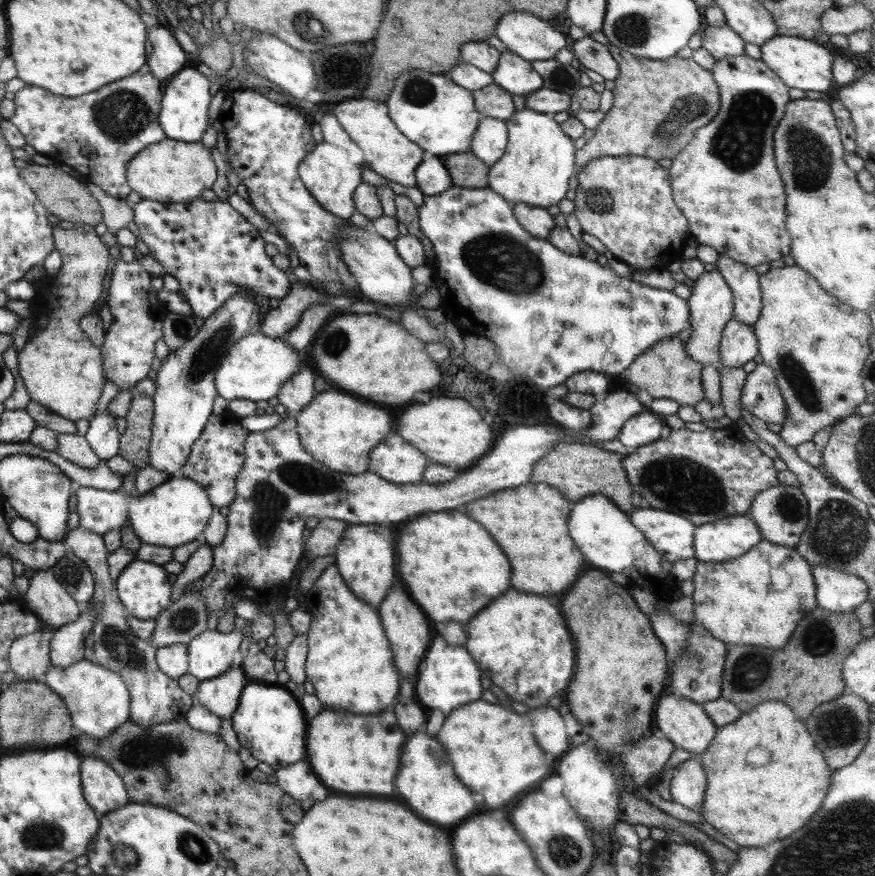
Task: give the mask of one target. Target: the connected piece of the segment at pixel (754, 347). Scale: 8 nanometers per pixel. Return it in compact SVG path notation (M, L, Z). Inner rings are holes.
M735 322L725 325L720 338L720 361L722 368L742 367L758 353L758 342L752 326Z

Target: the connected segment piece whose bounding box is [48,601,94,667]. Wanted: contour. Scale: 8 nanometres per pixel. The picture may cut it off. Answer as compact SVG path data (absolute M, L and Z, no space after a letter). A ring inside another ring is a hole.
M92 602L80 605L80 613L73 622L64 624L54 630L49 643L50 664L66 667L83 660L85 650L84 638L90 633L94 612Z

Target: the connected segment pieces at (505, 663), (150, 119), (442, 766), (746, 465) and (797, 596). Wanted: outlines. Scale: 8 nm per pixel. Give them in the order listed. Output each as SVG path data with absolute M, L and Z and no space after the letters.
M507 590L499 598L495 598L487 608L477 612L467 624L467 642L465 648L469 656L475 660L481 672L485 672L495 686L499 686L506 696L523 703L527 710L537 706L547 706L550 696L562 696L563 688L571 680L571 666L575 664L573 642L559 616L559 610L551 606L545 598L523 594L517 590Z
M143 64L135 74L121 78L117 82L109 82L107 86L101 86L101 92L95 90L91 94L81 94L69 100L51 94L47 90L41 90L37 86L25 85L10 96L15 106L15 114L8 120L36 153L46 156L55 165L60 163L68 165L105 194L116 199L125 199L131 192L125 182L125 169L129 160L145 146L161 142L166 138L158 123L161 96L160 82L151 75L148 66Z
M424 727L406 735L404 740L400 748L399 768L395 774L399 778L393 780L397 794L415 814L437 826L459 824L461 820L465 820L473 812L475 802L471 799L471 792L455 778L443 744L425 733Z
M735 424L701 432L689 431L684 427L672 430L665 439L657 439L651 444L635 448L634 452L622 457L621 464L629 484L633 486L632 490L639 490L649 508L679 514L695 524L695 527L723 521L723 518L729 516L747 515L758 492L780 484L773 459L763 454L762 449L757 448L753 441L746 439Z
M760 541L738 558L723 562L696 561L693 581L693 623L702 626L713 638L727 646L757 644L765 648L785 646L791 630L807 611L816 605L811 567L794 548Z

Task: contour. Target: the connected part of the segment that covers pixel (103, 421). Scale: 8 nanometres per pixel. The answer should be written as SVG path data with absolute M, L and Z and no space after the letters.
M105 409L95 412L88 420L88 429L84 439L102 462L118 454L120 434L116 429L116 419L117 417Z

